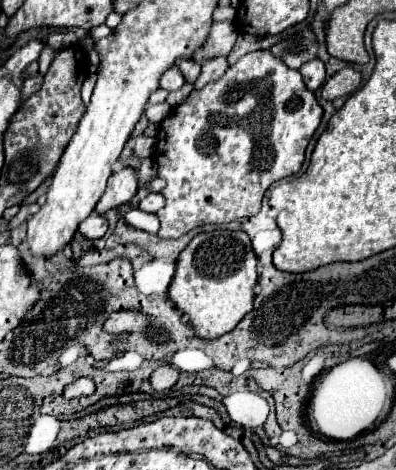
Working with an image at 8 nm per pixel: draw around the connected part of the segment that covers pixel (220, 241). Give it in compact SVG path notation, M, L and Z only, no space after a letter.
M212 230L198 234L180 254L174 280L170 284L170 300L190 318L196 336L212 340L236 328L236 324L252 310L254 284L258 280L256 254L244 232Z

